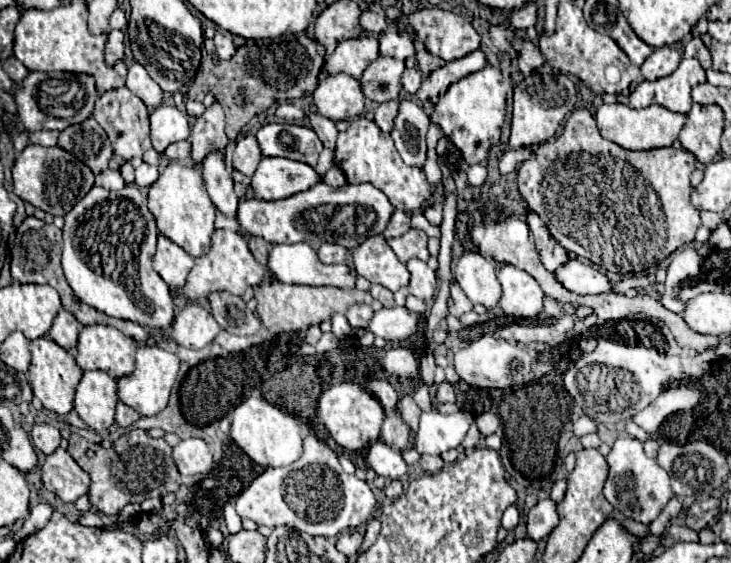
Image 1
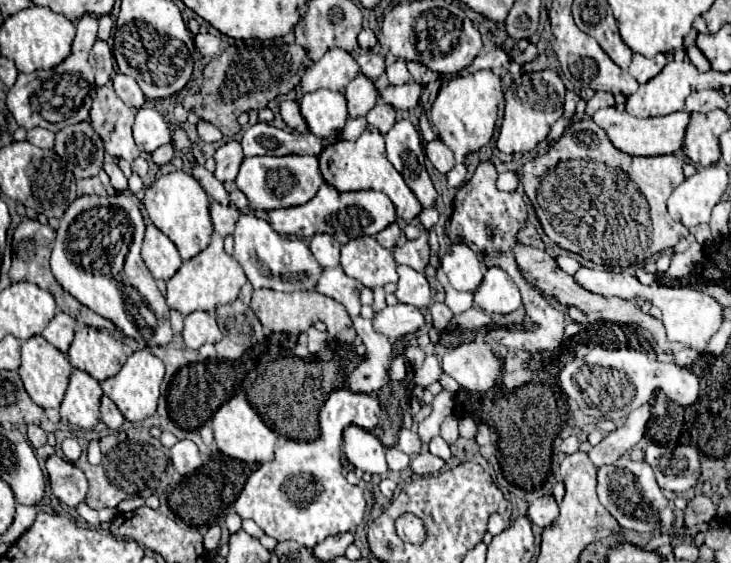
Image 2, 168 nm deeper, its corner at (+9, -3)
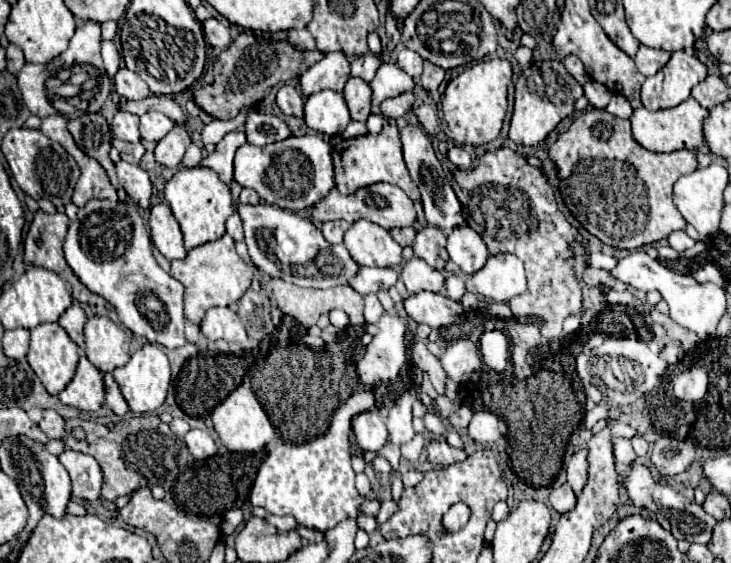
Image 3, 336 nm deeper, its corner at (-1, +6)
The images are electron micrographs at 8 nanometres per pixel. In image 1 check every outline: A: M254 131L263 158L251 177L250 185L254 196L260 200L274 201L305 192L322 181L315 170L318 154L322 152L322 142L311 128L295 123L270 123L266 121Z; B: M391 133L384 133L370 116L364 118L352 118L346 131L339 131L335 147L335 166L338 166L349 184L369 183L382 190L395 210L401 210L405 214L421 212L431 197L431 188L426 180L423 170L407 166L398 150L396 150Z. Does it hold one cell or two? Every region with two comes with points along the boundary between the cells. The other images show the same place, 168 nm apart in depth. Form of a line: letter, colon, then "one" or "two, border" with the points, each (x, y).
A: two, border (263, 156), (277, 155), (289, 157), (298, 161), (304, 161), (314, 167)
B: one

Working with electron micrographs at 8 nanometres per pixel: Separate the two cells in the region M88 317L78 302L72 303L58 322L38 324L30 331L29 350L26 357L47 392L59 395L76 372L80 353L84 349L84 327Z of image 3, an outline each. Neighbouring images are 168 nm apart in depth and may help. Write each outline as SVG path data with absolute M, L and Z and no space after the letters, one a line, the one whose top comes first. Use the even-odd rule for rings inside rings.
M78 302L72 303L65 313L60 316L58 324L65 329L65 332L69 334L69 338L79 346L80 350L84 349L84 327L88 317L81 309L81 305Z
M50 322L38 324L38 326L31 329L26 360L31 369L37 374L37 377L39 377L39 380L41 380L41 383L43 383L43 387L46 388L47 392L59 395L59 392L73 378L81 352L79 346L69 338L69 334L65 332L65 329L58 322Z

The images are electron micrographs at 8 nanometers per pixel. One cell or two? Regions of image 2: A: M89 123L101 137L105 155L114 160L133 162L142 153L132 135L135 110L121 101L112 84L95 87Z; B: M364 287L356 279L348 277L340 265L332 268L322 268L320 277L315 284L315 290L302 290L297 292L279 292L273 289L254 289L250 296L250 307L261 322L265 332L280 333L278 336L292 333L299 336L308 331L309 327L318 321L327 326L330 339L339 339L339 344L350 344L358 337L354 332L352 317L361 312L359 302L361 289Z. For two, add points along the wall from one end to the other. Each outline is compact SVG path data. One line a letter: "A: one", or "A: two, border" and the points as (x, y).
A: one
B: two, border (315, 290), (334, 298), (351, 317)

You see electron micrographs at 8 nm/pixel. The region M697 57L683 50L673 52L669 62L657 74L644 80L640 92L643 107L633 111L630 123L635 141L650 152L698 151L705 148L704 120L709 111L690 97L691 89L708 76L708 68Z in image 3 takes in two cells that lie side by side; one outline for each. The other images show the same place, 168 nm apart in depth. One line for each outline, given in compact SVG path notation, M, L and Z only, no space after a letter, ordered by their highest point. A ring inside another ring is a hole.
M673 52L671 59L654 76L646 77L640 101L647 110L673 108L687 100L691 89L708 76L706 65L691 52Z
M692 97L673 108L656 111L647 110L645 107L637 108L630 119L633 138L650 152L669 153L682 149L698 151L706 145L704 120L707 119L707 115L709 115L708 109L700 106Z

